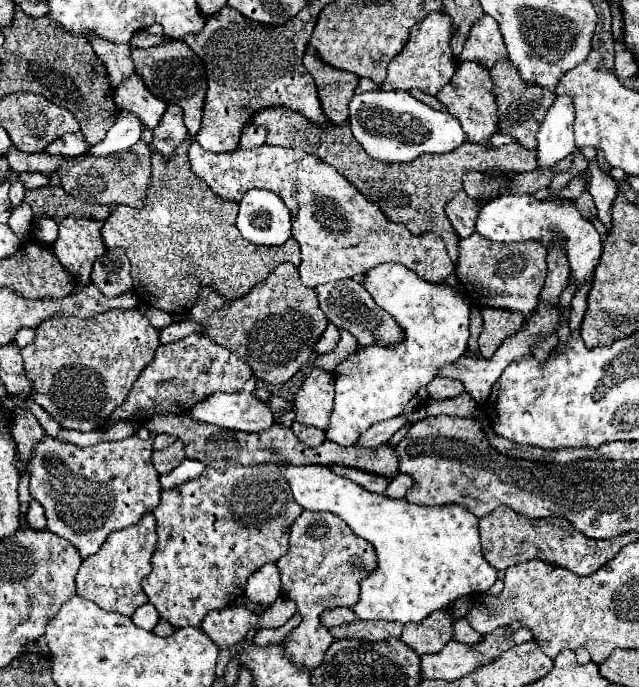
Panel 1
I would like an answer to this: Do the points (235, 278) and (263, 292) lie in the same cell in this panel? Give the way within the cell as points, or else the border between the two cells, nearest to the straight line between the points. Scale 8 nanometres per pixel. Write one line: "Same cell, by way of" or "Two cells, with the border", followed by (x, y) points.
Two cells, with the border (198, 290), (201, 286), (210, 286), (229, 300), (240, 299), (240, 297), (245, 297), (250, 293), (258, 283), (264, 281), (278, 265), (290, 263)

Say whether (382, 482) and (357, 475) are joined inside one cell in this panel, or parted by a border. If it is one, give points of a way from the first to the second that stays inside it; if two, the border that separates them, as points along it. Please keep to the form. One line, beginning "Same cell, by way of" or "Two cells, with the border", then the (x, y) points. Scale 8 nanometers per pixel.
Same cell, by way of (369, 486)

